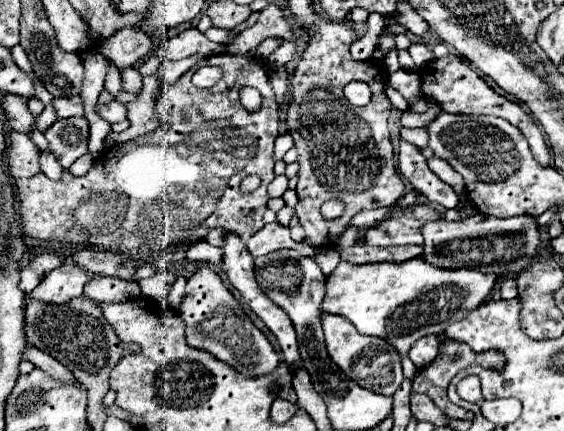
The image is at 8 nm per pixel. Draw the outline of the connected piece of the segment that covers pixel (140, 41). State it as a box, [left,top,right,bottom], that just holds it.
[100,27,152,71]

